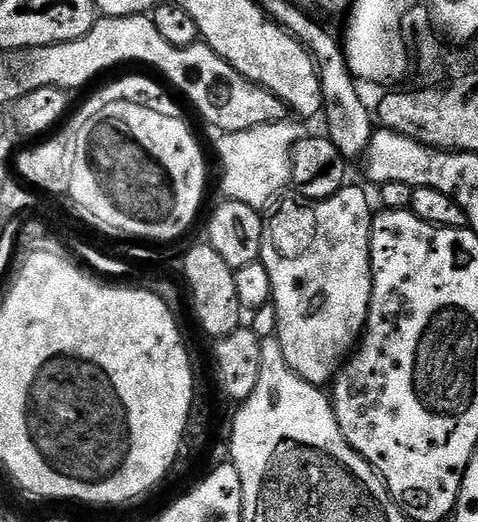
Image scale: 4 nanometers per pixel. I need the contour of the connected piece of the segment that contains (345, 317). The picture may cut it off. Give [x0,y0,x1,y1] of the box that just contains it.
[259,185,374,388]

